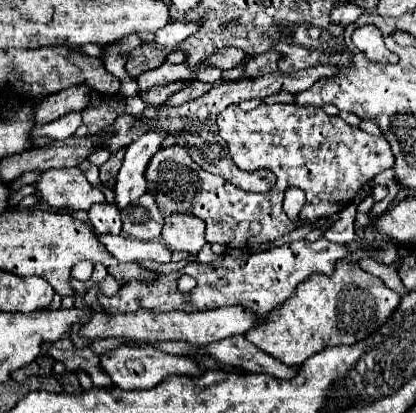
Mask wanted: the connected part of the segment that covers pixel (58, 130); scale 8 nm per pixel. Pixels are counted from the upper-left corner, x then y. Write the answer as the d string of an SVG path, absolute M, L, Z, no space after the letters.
M68 113L64 117L60 117L58 121L52 121L50 125L44 125L40 127L38 135L46 135L50 139L56 139L56 141L62 141L62 139L68 139L70 135L76 133L76 129L82 125L82 115L80 113Z

